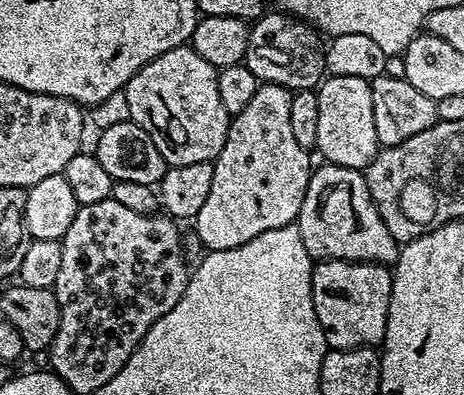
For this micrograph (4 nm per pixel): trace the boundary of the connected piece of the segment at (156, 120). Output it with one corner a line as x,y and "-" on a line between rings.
191,46
166,50
130,78
123,92
133,124
146,130
165,165
215,161
226,142
230,117
218,98
217,68

